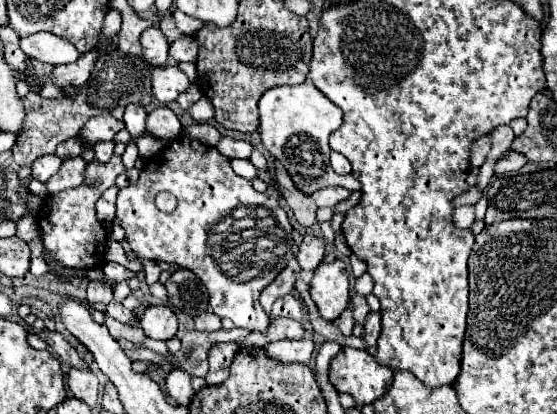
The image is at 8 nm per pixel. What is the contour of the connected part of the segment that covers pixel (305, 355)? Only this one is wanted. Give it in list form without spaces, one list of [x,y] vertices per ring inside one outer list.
[[[308,313],[302,315],[300,319],[302,327],[306,327],[306,337],[302,337],[300,341],[280,341],[280,343],[270,343],[266,349],[266,353],[280,361],[280,363],[308,363],[314,351],[314,343],[312,343],[312,325],[308,319]]]

